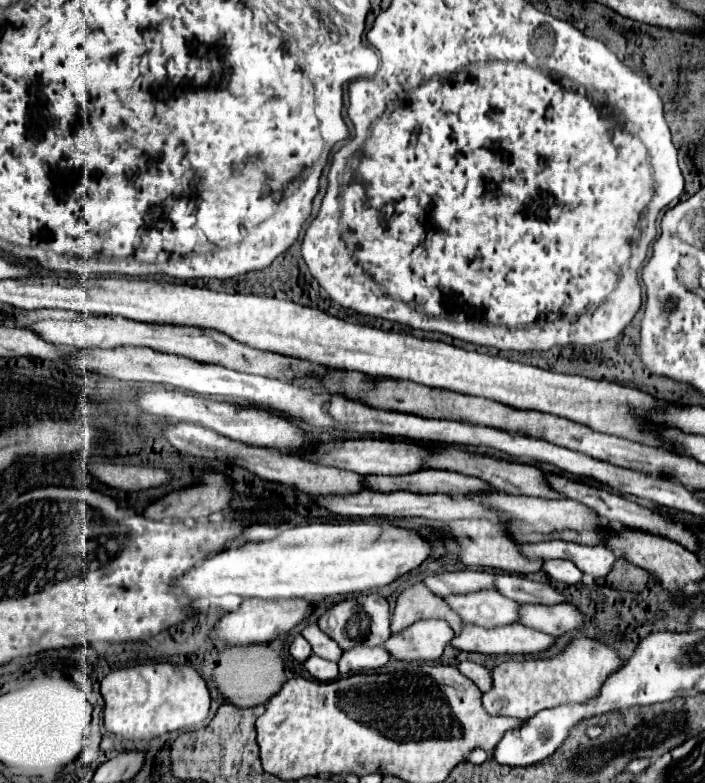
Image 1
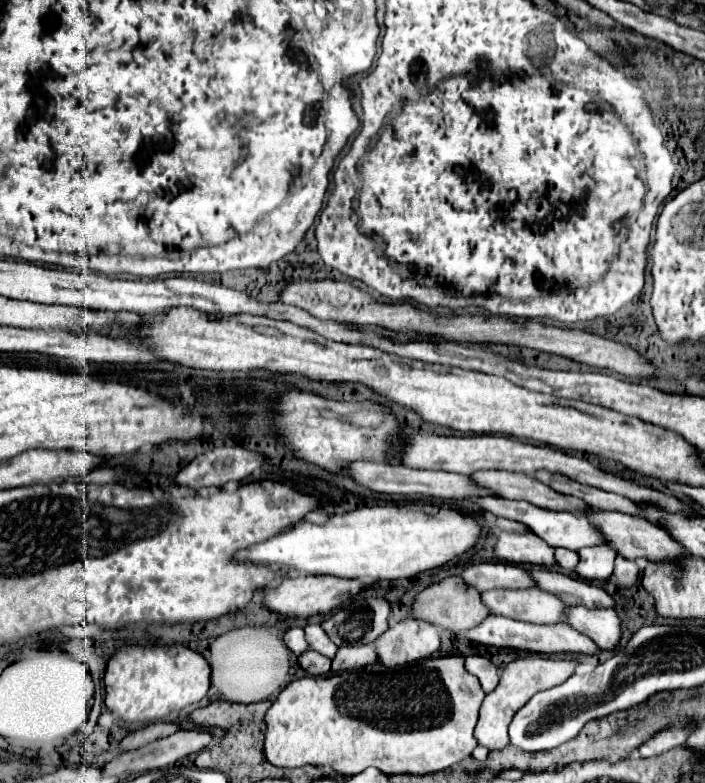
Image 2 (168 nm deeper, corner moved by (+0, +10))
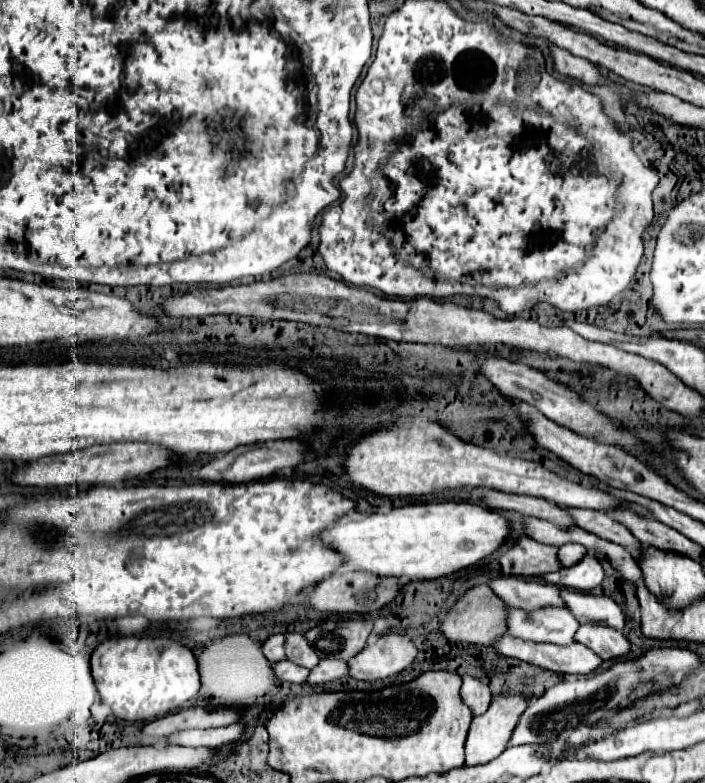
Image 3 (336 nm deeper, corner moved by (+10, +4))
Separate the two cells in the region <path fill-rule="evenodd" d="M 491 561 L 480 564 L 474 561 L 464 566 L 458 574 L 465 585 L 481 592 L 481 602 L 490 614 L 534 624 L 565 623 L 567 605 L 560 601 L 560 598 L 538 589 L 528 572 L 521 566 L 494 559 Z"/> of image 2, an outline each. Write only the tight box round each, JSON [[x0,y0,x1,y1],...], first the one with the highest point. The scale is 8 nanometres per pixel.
[[459,559,536,592],[480,587,567,624]]

